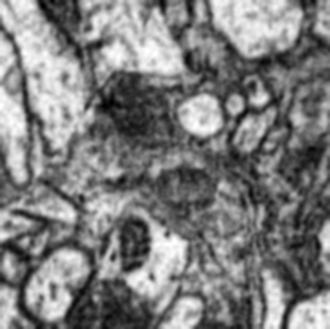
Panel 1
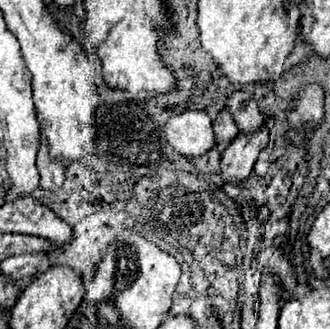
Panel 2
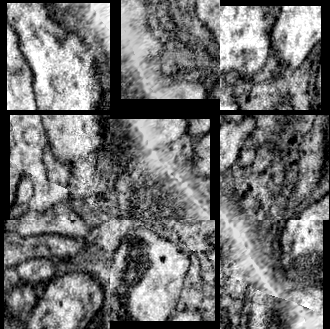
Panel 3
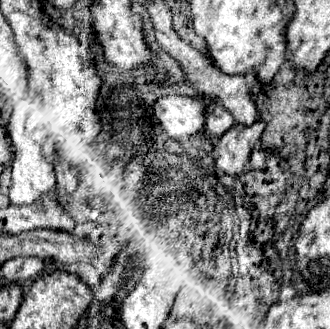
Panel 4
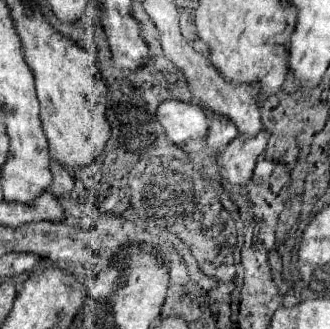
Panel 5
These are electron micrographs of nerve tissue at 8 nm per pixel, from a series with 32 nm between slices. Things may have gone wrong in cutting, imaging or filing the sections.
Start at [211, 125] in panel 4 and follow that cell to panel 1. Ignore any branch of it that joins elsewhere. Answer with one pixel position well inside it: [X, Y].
[235, 107]

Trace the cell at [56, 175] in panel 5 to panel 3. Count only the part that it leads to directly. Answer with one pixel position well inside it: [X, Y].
[59, 175]

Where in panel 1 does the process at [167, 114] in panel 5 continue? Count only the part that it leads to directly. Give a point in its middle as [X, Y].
[202, 115]

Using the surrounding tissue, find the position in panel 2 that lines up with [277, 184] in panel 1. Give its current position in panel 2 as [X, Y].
[271, 185]

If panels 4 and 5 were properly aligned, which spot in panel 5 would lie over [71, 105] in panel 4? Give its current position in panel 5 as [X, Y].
[78, 110]

